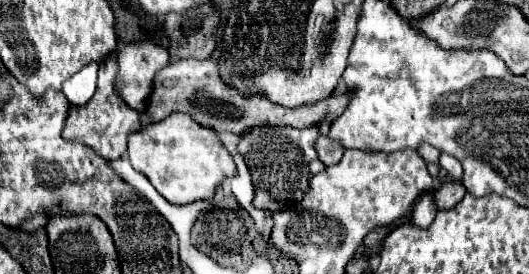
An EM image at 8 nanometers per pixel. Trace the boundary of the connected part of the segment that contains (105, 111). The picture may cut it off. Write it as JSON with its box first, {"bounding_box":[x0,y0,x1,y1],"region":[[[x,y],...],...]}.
{"bounding_box":[63,58,141,162],"region":[[[105,58],[99,68],[99,80],[97,80],[97,90],[95,90],[93,98],[85,106],[71,106],[65,128],[63,128],[65,140],[81,142],[81,144],[93,148],[99,156],[103,156],[109,162],[117,160],[125,154],[127,136],[141,128],[139,112],[135,112],[133,108],[123,104],[123,100],[119,100],[113,80],[115,80],[115,64],[111,64],[111,60]]]}

